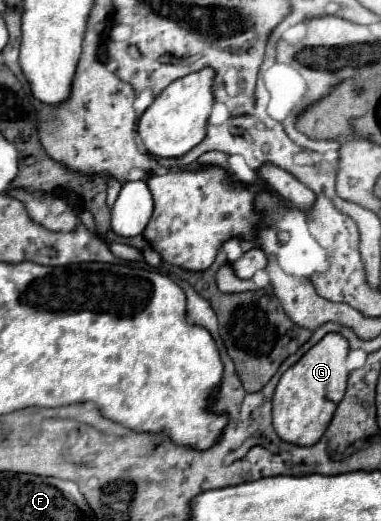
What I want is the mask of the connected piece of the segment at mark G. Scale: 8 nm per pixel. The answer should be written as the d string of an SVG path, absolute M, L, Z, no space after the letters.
M329 332L281 376L273 396L273 426L279 438L297 446L313 446L325 434L347 388L347 354L349 342L341 334Z

